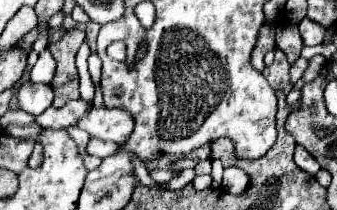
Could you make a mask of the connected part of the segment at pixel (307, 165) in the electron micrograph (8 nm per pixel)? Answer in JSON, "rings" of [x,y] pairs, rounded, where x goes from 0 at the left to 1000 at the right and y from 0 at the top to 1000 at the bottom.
{"rings":[[[878,695],[878,724],[872,724],[872,771],[878,771],[878,790],[884,790],[890,810],[914,819],[920,838],[938,838],[938,819],[950,810],[944,771],[938,771],[938,762],[920,743],[920,724],[908,724],[896,695]]]}

